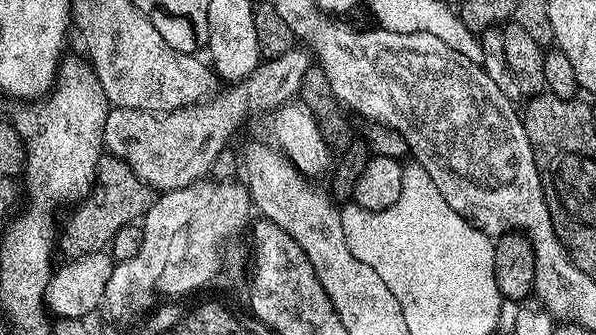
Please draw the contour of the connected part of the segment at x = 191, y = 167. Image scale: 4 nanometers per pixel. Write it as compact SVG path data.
M295 47L280 57L261 62L248 78L229 84L220 95L215 94L209 101L182 111L155 113L111 106L104 121L102 146L109 154L127 163L141 183L158 193L184 189L205 180L211 174L216 153L227 150L227 142L242 118L277 110L298 95L304 74L312 65L311 54L303 49Z

